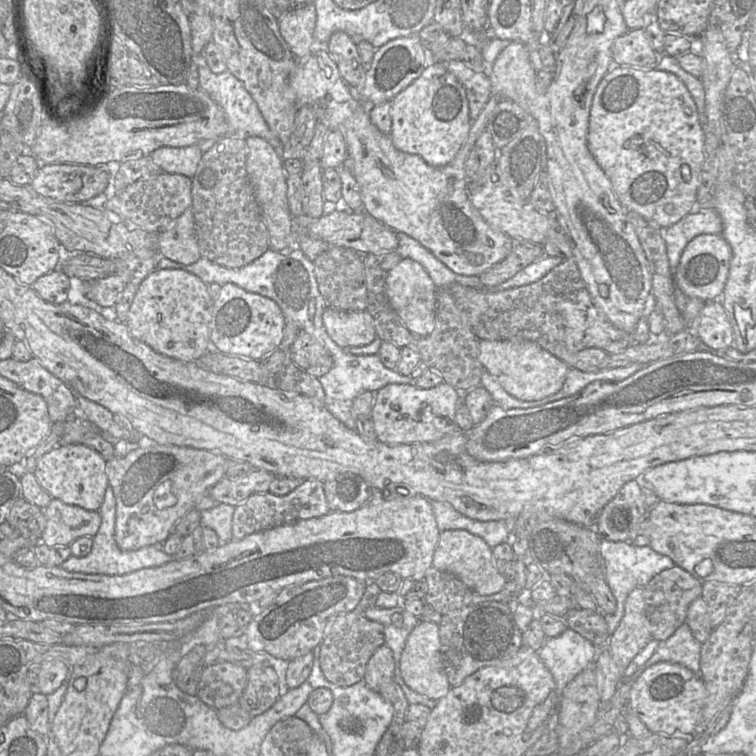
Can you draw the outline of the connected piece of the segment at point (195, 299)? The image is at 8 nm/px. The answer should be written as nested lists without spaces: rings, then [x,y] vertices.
[[[156,269],[140,282],[130,306],[126,326],[130,334],[154,351],[184,362],[198,362],[211,348],[213,299],[207,284],[181,269]]]

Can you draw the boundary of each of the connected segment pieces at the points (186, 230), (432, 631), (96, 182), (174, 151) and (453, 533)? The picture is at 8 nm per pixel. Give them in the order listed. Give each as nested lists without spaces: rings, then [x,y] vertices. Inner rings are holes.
[[[187,208],[166,230],[158,233],[158,252],[174,262],[189,265],[201,258],[193,211]]]
[[[423,620],[411,631],[401,656],[400,670],[412,689],[431,699],[439,700],[449,692],[451,685],[443,666],[438,624]]]
[[[41,164],[30,187],[59,202],[84,203],[103,193],[109,180],[109,172],[101,166]]]
[[[197,144],[184,147],[160,147],[150,155],[163,172],[192,178],[203,151]]]
[[[464,529],[445,530],[440,533],[432,566],[457,576],[479,595],[496,594],[507,582],[494,565],[492,548],[481,537]]]

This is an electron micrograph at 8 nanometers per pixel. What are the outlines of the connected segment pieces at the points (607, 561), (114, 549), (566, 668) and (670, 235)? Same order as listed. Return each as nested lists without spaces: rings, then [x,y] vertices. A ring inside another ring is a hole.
[[[601,538],[599,546],[604,562],[605,580],[616,599],[615,612],[605,615],[608,633],[611,635],[623,616],[629,593],[635,588],[645,587],[654,576],[676,565],[670,557],[655,552],[649,545],[637,546],[631,542],[611,542]]]
[[[110,486],[105,492],[103,503],[98,512],[102,520],[98,532],[92,537],[91,551],[84,557],[70,556],[60,565],[62,569],[84,574],[125,575],[143,568],[161,566],[175,560],[174,555],[163,552],[160,545],[149,545],[133,551],[124,551],[118,547],[114,536],[116,503]]]
[[[567,628],[561,635],[547,638],[537,652],[552,673],[558,694],[558,705],[551,716],[547,731],[554,730],[560,721],[560,698],[566,686],[590,664],[599,648],[577,632]]]
[[[703,209],[684,218],[669,228],[661,229],[668,259],[674,270],[687,244],[701,234],[721,234],[722,220],[715,209]]]

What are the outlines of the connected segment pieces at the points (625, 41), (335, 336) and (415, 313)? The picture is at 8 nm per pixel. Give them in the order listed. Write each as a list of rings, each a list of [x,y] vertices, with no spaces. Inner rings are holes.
[[[644,29],[629,30],[616,38],[611,51],[614,66],[655,70],[659,61],[659,54],[652,48]]]
[[[327,307],[322,315],[330,338],[341,348],[370,344],[376,337],[372,316],[365,311],[341,311]]]
[[[403,258],[386,278],[386,293],[391,307],[415,336],[429,335],[435,326],[437,287],[425,268],[415,260]]]

